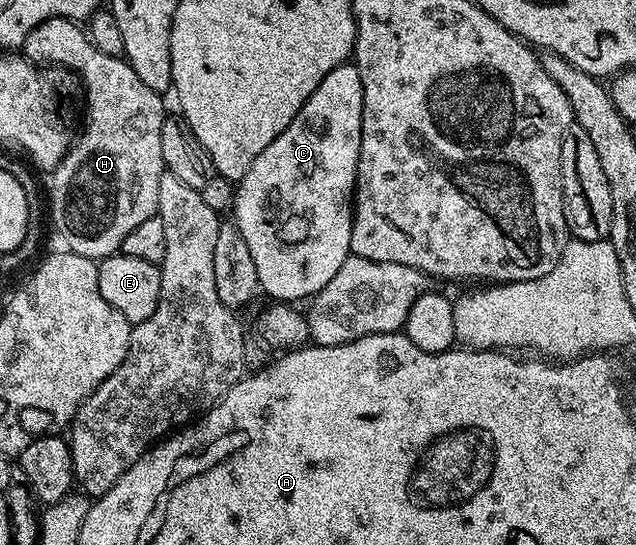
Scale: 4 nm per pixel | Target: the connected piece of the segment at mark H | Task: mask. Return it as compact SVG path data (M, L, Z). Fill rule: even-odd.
M55 17L54 19L46 19L30 31L22 46L23 56L27 57L33 63L41 63L44 65L65 65L68 69L76 69L76 73L80 76L80 81L84 84L84 101L88 106L84 109L84 126L80 129L80 134L75 134L74 140L68 146L68 153L61 159L60 165L51 174L52 177L52 221L56 224L56 229L60 232L60 237L65 241L67 248L71 252L90 257L93 259L103 259L111 257L113 253L120 252L120 244L122 239L126 239L126 235L130 235L130 231L134 231L134 227L138 227L145 221L156 216L156 208L158 207L158 183L162 183L162 175L166 172L164 168L164 160L162 159L162 123L166 116L164 110L165 98L153 91L150 87L146 87L146 83L142 83L142 79L138 79L138 75L134 75L134 67L130 67L123 57L115 57L114 55L106 55L106 51L98 51L95 41L88 36L87 32L77 22L70 19L62 19Z

